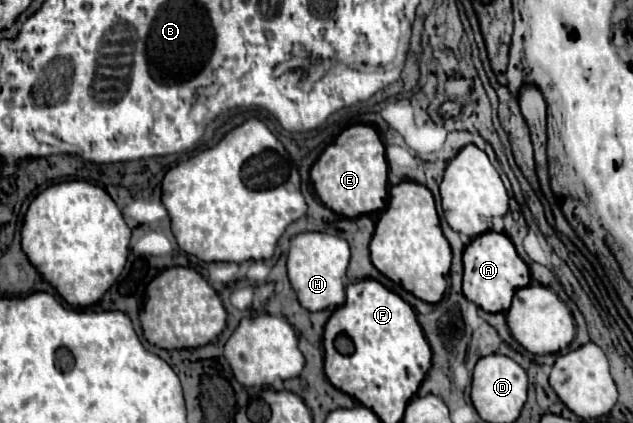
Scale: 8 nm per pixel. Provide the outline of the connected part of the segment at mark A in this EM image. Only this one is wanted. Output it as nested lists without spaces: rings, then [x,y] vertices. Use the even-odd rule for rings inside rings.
[[[483,232],[463,250],[463,294],[485,312],[507,312],[515,290],[529,284],[529,268],[519,258],[513,242],[499,232]]]

